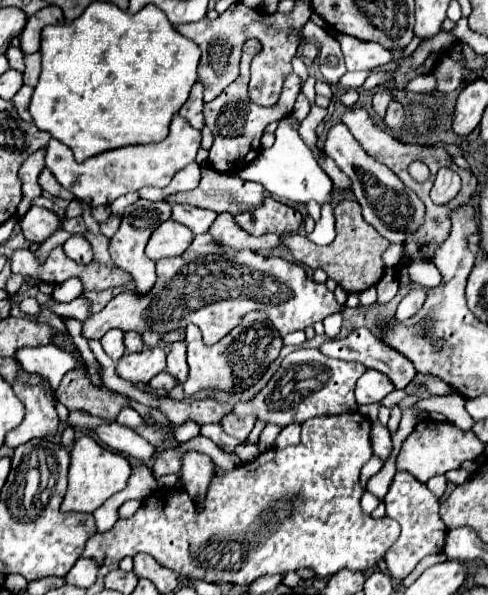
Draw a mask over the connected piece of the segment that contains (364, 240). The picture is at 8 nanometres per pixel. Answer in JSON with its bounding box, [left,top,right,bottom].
[283,200,389,292]

